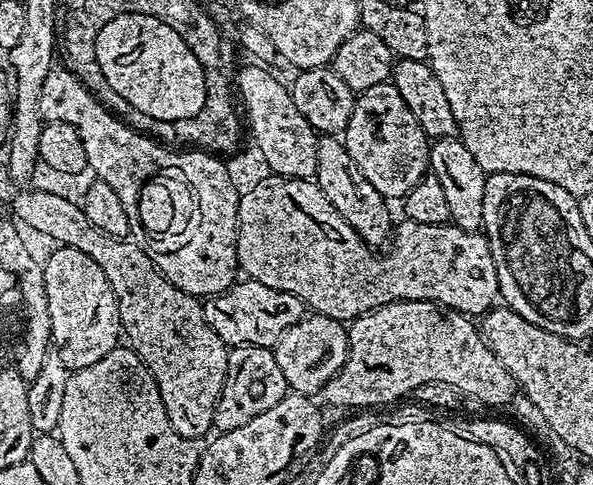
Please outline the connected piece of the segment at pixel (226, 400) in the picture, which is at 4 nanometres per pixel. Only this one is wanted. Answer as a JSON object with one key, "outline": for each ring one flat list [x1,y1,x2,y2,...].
{"outline":[[234,348,228,354,228,369,222,386,222,394,216,403,212,427,217,433,238,430,238,426,246,426,258,414,266,414,272,406,278,406,290,389,278,368,278,363,268,354,256,350]]}

